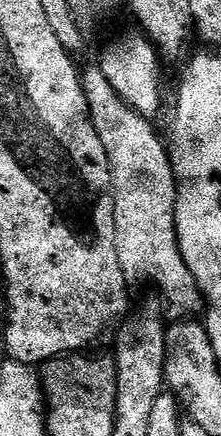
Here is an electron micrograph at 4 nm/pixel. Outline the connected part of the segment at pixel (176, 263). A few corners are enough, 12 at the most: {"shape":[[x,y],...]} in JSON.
{"shape":[[81,74],[115,194],[128,287],[171,320],[205,306],[181,256],[162,137],[105,80]]}

